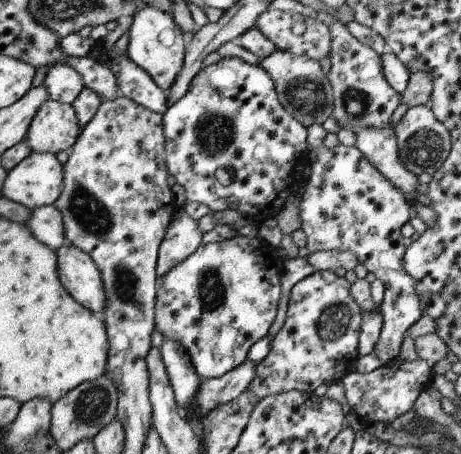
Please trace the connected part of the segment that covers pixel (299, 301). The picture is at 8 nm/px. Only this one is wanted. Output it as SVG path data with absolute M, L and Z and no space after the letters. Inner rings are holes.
M316 271L292 288L287 317L275 334L268 355L255 363L254 378L247 391L258 401L286 391L313 393L322 384L345 377L360 357L361 306L352 298L351 284L334 271Z

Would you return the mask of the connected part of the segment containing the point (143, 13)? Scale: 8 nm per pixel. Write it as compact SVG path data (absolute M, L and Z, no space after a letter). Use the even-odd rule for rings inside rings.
M143 4L139 12L131 16L133 23L128 30L130 39L127 55L134 64L143 68L163 91L168 92L183 67L187 38L184 37L181 28L175 23L171 14L154 7Z

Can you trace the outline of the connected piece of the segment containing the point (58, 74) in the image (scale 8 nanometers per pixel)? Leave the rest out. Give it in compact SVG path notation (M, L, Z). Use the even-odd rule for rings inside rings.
M50 65L43 84L50 99L68 104L74 102L84 87L79 72L68 65Z

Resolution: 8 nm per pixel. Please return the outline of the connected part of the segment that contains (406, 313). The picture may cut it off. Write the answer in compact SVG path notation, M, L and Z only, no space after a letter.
M314 123L307 128L309 148L317 152L317 159L310 163L310 176L301 196L301 229L306 234L306 247L311 253L352 251L369 272L382 280L385 292L378 306L383 325L373 352L381 366L388 365L400 359L404 332L423 315L416 282L404 268L408 241L400 235L400 228L412 218L412 206L356 146L340 144L328 150L322 145L324 135L322 125Z

